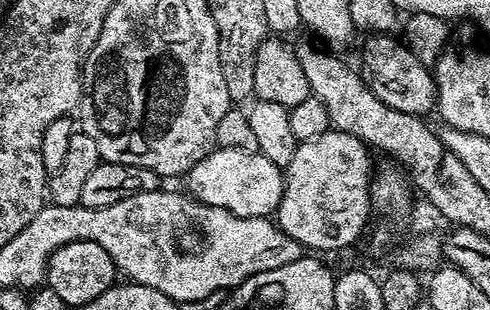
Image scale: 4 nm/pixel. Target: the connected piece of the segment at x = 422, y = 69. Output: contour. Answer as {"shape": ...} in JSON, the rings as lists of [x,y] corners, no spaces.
{"shape":[[[372,33],[365,39],[368,40],[365,41],[364,52],[360,55],[358,71],[374,97],[390,105],[390,109],[427,116],[427,111],[431,112],[436,105],[436,77],[429,64],[418,61],[418,57],[414,57],[414,53],[410,53],[407,45],[395,34]]]}

